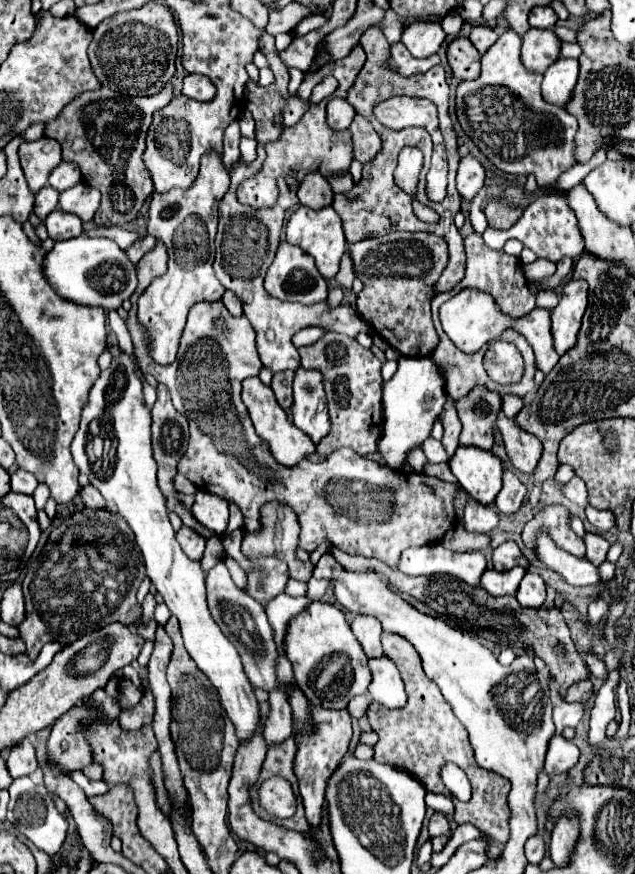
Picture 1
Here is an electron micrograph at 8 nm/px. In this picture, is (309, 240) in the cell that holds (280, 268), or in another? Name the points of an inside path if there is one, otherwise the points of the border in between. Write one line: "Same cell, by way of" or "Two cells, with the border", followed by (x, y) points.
Two cells, with the border (286, 240), (290, 244), (299, 246), (310, 256), (313, 256), (318, 272), (330, 283)

